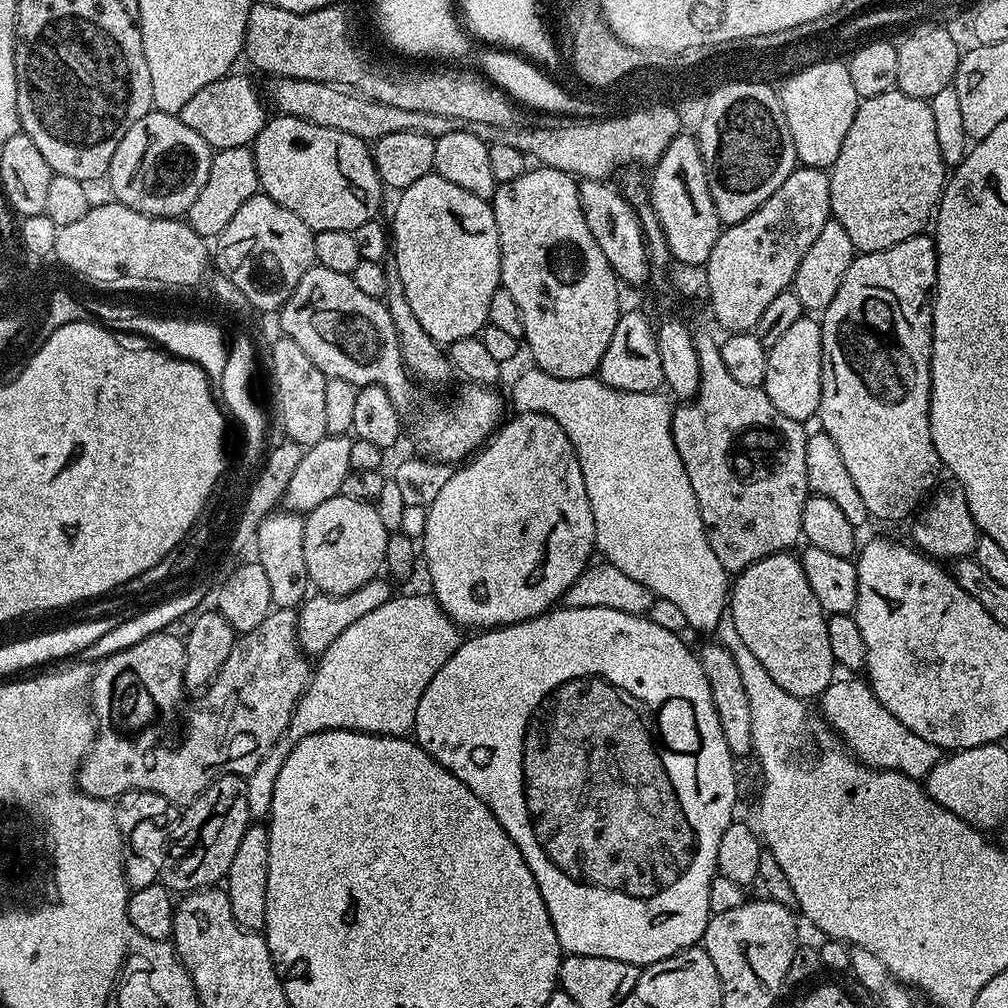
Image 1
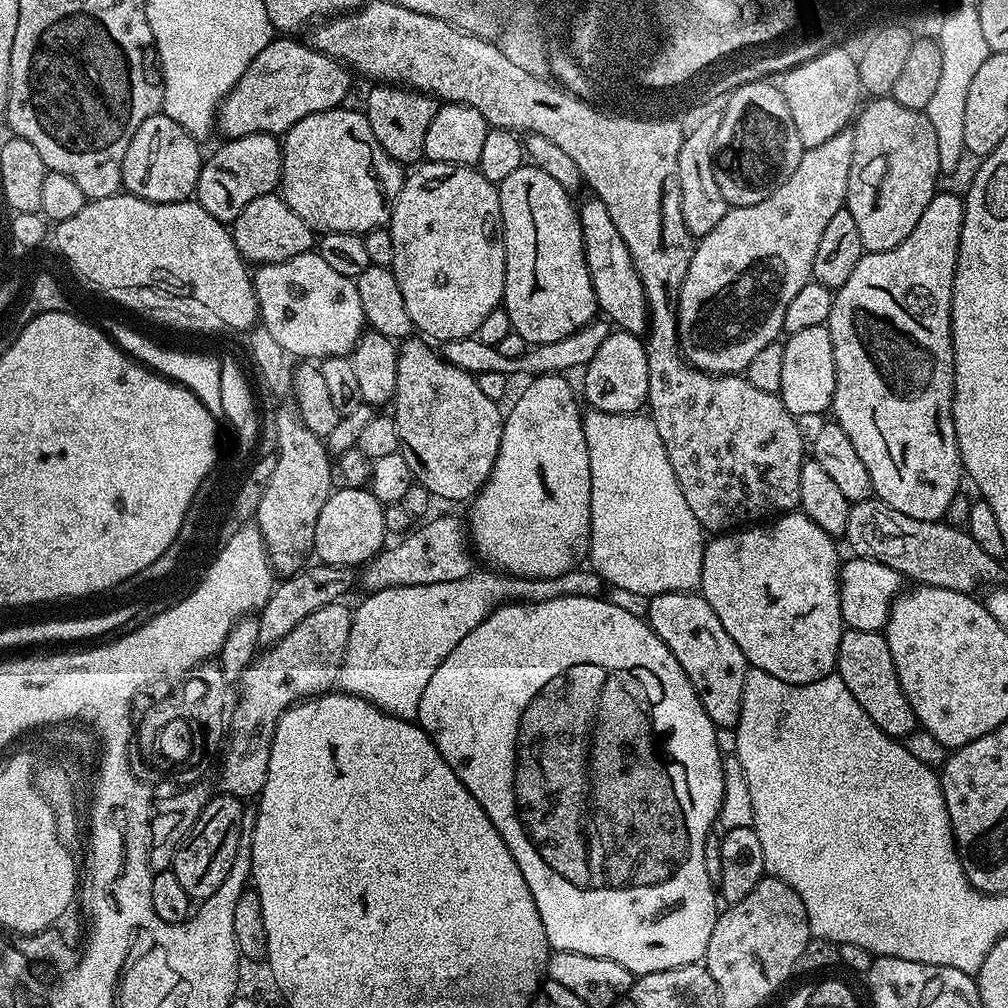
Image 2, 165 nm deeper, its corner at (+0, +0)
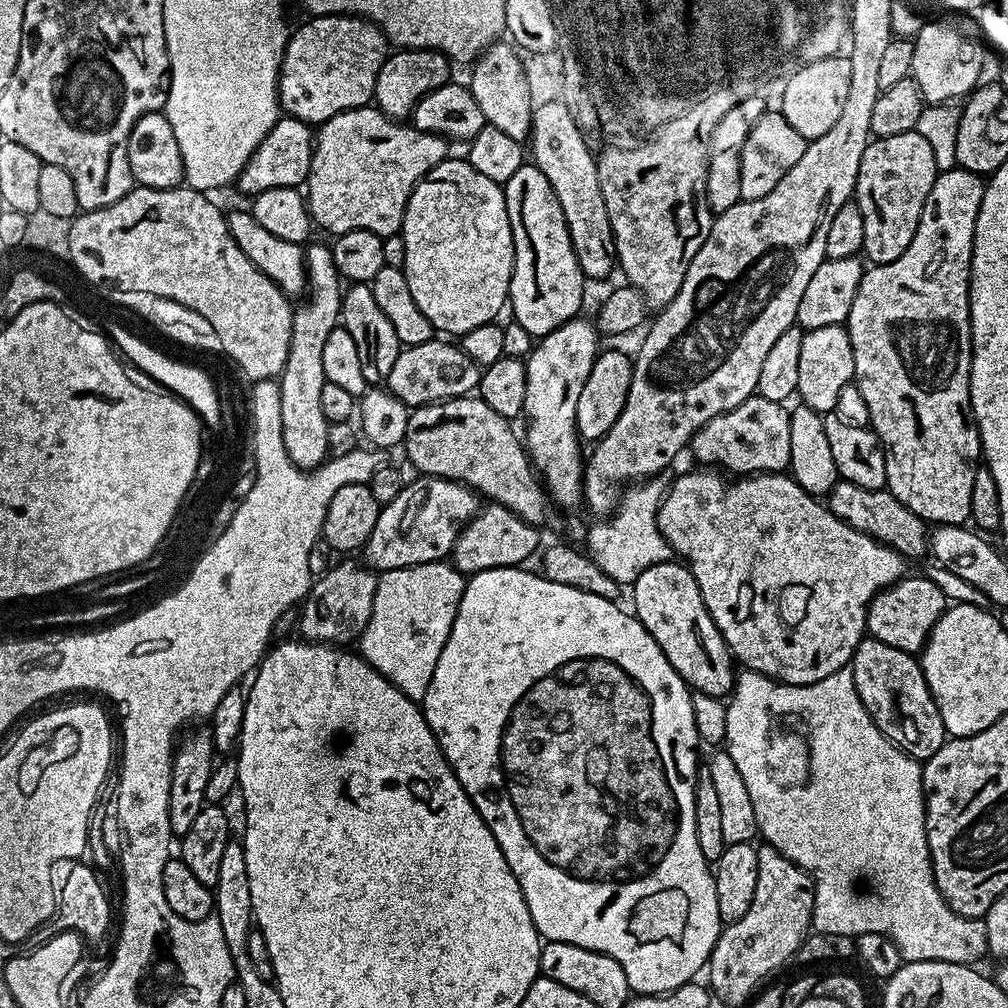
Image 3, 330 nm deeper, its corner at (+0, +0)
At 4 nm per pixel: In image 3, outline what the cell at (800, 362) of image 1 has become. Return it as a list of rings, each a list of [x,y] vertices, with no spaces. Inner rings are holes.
[[[826,326],[822,330],[804,332],[802,350],[798,354],[798,386],[796,396],[799,403],[813,412],[832,414],[844,387],[854,380],[854,350],[850,346],[847,327]]]

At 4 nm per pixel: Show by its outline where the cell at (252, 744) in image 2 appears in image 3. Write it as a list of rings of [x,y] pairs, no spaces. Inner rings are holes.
[[[344,558],[341,559],[344,560],[341,562],[341,564],[336,564],[333,566],[332,569],[329,570],[328,573],[325,574],[324,577],[317,579],[315,583],[313,583],[312,587],[308,590],[308,595],[304,597],[302,601],[302,607],[299,609],[301,620],[299,618],[298,620],[298,628],[300,624],[300,632],[299,635],[303,637],[305,641],[308,642],[331,642],[333,645],[336,646],[348,646],[352,643],[359,641],[360,635],[364,633],[366,630],[366,622],[370,622],[370,610],[374,610],[374,590],[376,589],[376,577],[377,573],[373,571],[371,568],[365,566],[363,563],[357,562],[355,564],[354,561],[352,561],[352,558]]]

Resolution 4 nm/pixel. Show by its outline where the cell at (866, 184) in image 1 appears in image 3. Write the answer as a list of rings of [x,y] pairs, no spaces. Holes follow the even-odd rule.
[[[914,130],[882,136],[866,146],[858,166],[854,199],[862,214],[862,252],[872,259],[873,265],[890,264],[906,254],[906,246],[914,242],[926,194],[930,194],[937,175],[934,154],[926,138]]]

